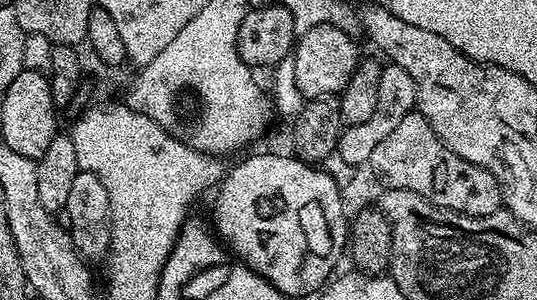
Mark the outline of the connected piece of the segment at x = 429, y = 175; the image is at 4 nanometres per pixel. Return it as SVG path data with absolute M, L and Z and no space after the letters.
M418 110L406 114L398 126L374 149L371 164L385 189L414 190L414 194L427 198L435 208L447 208L462 216L485 216L501 211L500 184L485 168L458 158L434 134L423 114Z

